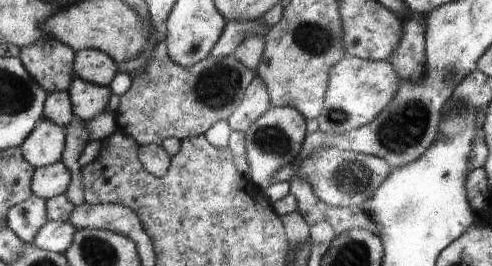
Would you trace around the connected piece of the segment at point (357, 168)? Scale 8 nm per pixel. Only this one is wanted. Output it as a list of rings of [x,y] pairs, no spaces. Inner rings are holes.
[[[323,148],[315,150],[311,156],[301,160],[299,164],[287,165],[276,174],[275,180],[291,182],[293,178],[307,180],[315,196],[325,202],[327,206],[363,207],[365,202],[371,200],[376,190],[392,172],[391,164],[384,158],[342,151],[340,148]]]

